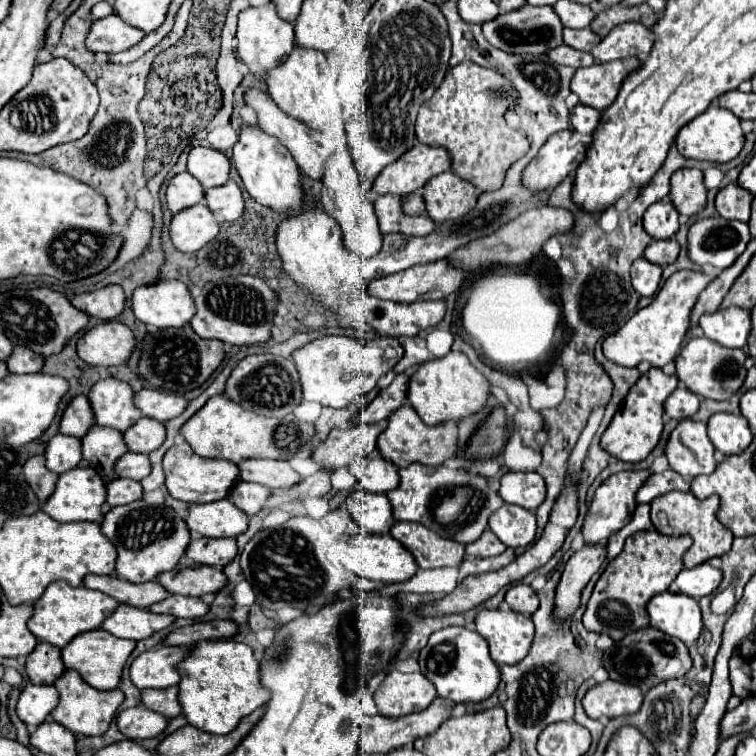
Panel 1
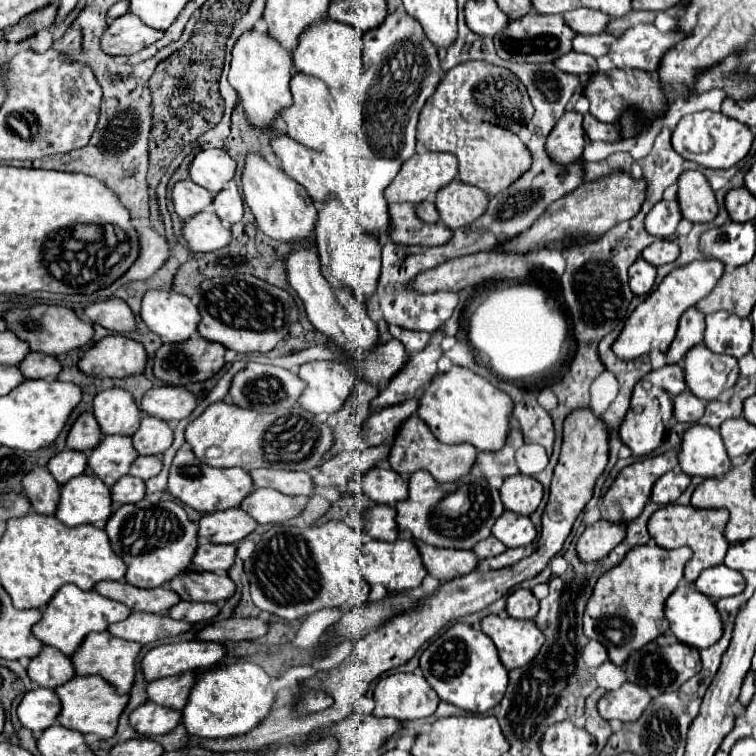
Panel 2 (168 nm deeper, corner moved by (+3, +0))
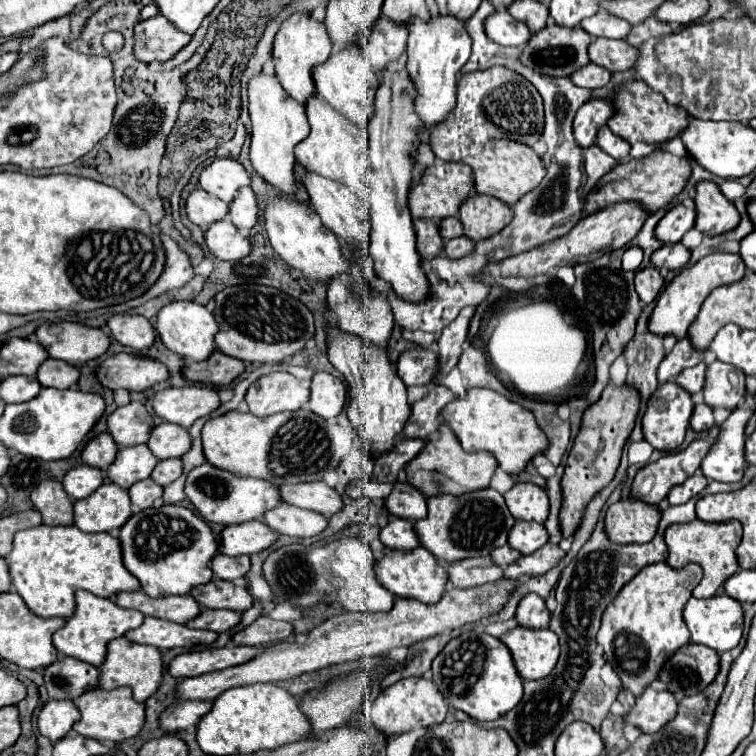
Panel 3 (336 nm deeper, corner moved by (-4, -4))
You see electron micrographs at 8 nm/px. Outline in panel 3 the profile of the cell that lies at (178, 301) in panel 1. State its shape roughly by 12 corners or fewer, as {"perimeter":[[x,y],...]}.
{"perimeter":[[168,303],[156,331],[172,353],[204,361],[216,351],[214,315]]}

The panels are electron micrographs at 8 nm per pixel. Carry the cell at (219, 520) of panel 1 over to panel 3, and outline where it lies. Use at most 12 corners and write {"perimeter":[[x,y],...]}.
{"perimeter":[[262,521],[222,531],[224,555],[254,555],[270,549],[278,535]]}

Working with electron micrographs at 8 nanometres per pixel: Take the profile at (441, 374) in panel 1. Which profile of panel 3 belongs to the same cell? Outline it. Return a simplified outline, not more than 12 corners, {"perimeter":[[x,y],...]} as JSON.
{"perimeter":[[490,389],[442,411],[464,451],[520,475],[548,449],[532,411]]}

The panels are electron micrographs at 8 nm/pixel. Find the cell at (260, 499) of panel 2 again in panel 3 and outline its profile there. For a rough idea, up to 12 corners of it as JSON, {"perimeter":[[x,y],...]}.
{"perimeter":[[288,503],[264,515],[276,533],[300,539],[328,527],[326,517]]}

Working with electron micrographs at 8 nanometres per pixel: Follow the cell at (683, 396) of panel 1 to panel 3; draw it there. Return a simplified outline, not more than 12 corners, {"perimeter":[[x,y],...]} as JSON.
{"perimeter":[[708,405],[694,407],[690,425],[694,431],[714,427],[714,413]]}

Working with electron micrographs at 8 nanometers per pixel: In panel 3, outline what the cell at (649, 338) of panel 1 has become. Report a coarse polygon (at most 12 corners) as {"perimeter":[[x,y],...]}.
{"perimeter":[[710,253],[678,273],[650,317],[656,335],[686,337],[704,299],[740,281],[738,253]]}

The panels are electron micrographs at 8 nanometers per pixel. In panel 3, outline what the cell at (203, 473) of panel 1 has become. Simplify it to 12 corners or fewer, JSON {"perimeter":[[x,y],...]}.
{"perimeter":[[204,463],[186,497],[206,521],[240,525],[282,503],[274,483]]}

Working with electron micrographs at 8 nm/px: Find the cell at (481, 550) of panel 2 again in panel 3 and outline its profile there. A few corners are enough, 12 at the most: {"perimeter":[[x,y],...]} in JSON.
{"perimeter":[[510,545],[492,551],[492,561],[502,569],[522,557]]}

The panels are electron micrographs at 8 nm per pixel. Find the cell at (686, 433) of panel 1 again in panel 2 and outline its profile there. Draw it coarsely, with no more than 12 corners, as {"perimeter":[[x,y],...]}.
{"perimeter":[[699,423],[683,433],[677,459],[691,477],[731,467],[719,431]]}

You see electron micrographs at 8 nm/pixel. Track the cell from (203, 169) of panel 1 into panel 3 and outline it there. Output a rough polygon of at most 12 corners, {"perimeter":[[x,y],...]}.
{"perimeter":[[214,159],[200,187],[226,203],[250,175],[236,159]]}

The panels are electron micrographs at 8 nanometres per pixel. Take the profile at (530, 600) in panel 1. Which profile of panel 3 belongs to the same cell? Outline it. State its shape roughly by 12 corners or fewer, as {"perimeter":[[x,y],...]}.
{"perimeter":[[526,595],[518,609],[520,627],[544,629],[550,621],[546,603]]}

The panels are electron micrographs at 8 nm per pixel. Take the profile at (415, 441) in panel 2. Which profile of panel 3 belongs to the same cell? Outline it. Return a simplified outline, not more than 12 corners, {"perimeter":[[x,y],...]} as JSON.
{"perimeter":[[442,425],[406,465],[426,497],[486,489],[498,461]]}

